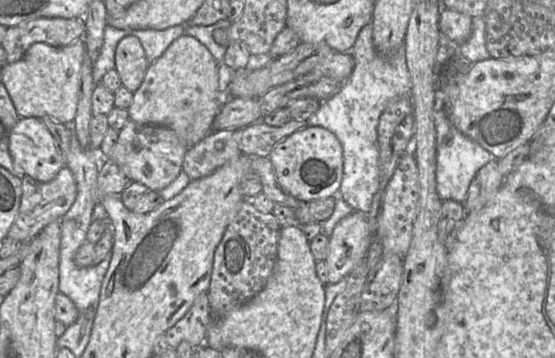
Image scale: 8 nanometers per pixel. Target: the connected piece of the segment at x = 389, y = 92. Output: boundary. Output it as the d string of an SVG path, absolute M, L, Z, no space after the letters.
M370 23L360 30L351 50L340 53L349 53L353 57L353 71L343 81L340 91L322 101L320 109L306 123L310 127L326 128L336 135L343 148L343 178L336 195L355 210L368 213L380 182L377 134L379 118L399 96L410 95L414 106L410 74L403 46L389 57L376 51Z

